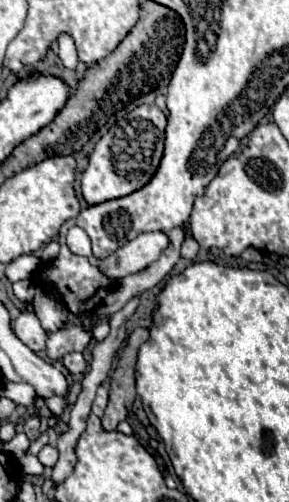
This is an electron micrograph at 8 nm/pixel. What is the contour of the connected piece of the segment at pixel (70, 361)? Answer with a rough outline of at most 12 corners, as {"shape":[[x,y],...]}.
{"shape":[[68,353],[62,363],[72,375],[88,369],[82,353]]}

